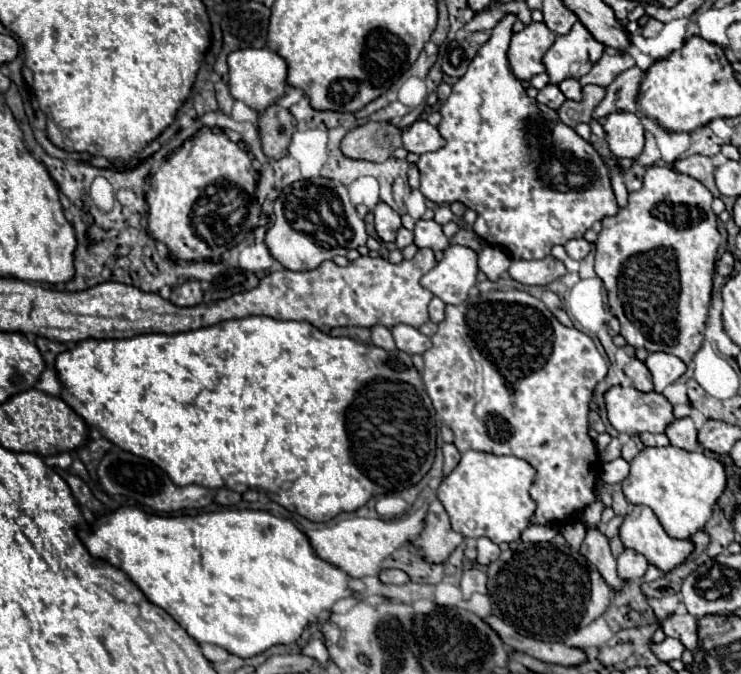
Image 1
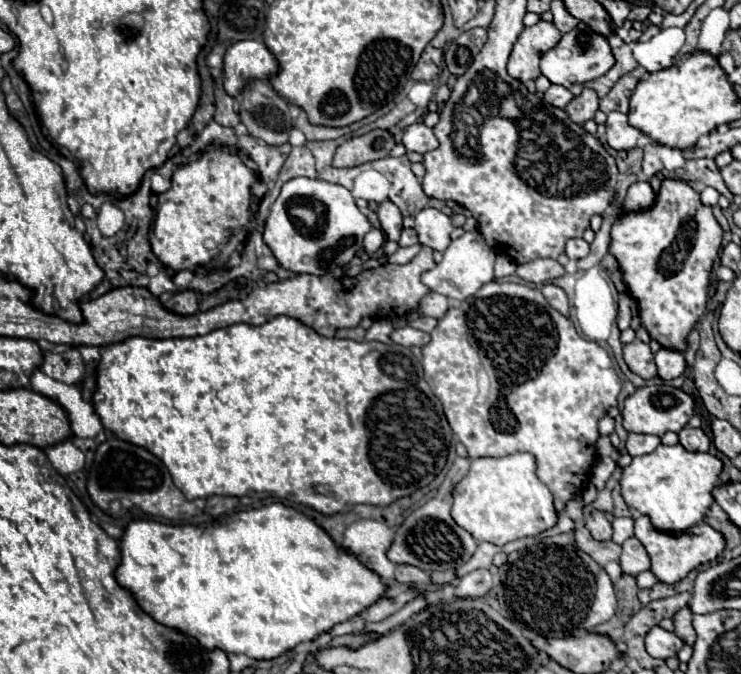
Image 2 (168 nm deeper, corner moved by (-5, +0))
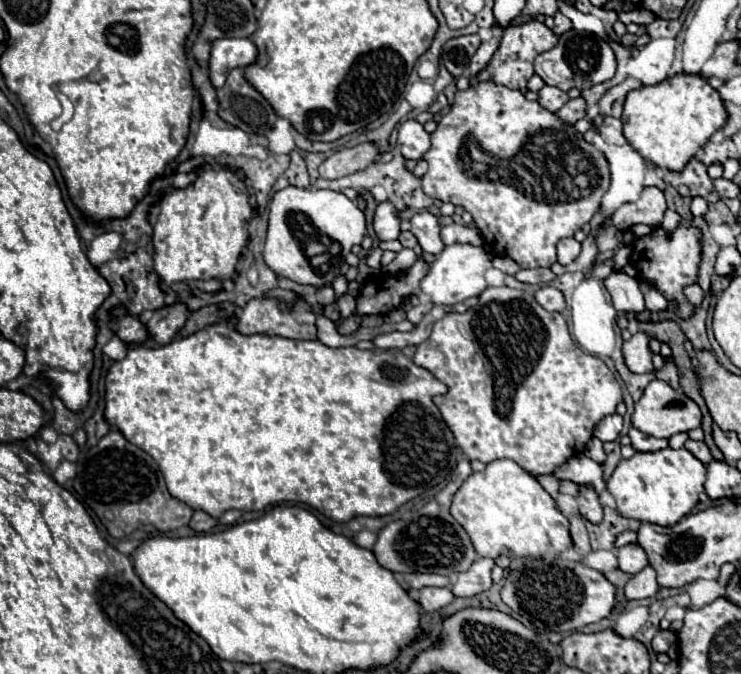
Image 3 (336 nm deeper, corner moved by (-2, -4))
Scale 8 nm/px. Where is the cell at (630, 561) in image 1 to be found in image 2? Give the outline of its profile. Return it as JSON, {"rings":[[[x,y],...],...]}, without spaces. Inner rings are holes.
{"rings":[[[628,538],[622,544],[620,568],[624,574],[630,574],[630,576],[638,576],[640,572],[650,568],[650,558],[648,558],[644,546],[638,542],[638,538]]]}

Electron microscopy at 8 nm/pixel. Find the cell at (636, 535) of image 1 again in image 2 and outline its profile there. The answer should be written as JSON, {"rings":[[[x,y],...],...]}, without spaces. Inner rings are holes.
{"rings":[[[640,516],[636,522],[634,522],[634,536],[642,542],[642,546],[646,548],[648,556],[650,556],[650,562],[652,562],[652,572],[654,576],[660,580],[660,582],[666,582],[666,584],[676,584],[678,580],[682,580],[692,568],[704,564],[704,562],[710,562],[710,560],[716,560],[722,552],[724,552],[724,538],[720,532],[716,532],[714,528],[710,528],[708,524],[698,524],[694,528],[690,528],[688,532],[682,532],[680,536],[678,534],[666,534],[666,532],[660,532],[652,526],[650,518],[648,516]]]}

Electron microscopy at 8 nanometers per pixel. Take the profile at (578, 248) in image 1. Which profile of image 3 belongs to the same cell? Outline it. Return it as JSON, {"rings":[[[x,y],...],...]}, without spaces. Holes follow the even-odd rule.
{"rings":[[[563,238],[557,244],[557,260],[563,266],[571,264],[579,256],[579,252],[581,252],[581,244],[575,238]]]}

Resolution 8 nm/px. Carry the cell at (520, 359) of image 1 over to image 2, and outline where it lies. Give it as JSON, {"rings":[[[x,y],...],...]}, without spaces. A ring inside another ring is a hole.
{"rings":[[[494,280],[468,300],[452,306],[430,336],[430,344],[422,348],[424,378],[442,402],[446,420],[458,442],[466,446],[468,456],[530,452],[538,460],[538,478],[550,488],[558,512],[570,500],[580,498],[598,458],[598,420],[606,416],[610,406],[616,406],[622,388],[608,352],[580,336],[570,318],[554,310],[538,288]]]}

